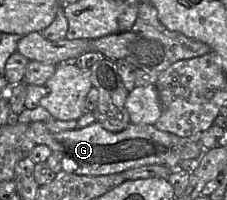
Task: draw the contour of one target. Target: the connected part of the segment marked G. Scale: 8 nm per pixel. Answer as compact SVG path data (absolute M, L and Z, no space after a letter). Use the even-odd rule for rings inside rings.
M35 121L29 123L27 136L37 145L62 153L62 169L77 175L122 173L146 165L165 165L171 169L181 164L178 168L193 168L205 151L196 137L179 137L150 124L130 123L124 130L115 133L95 121L84 128L53 133L47 129L45 122Z

